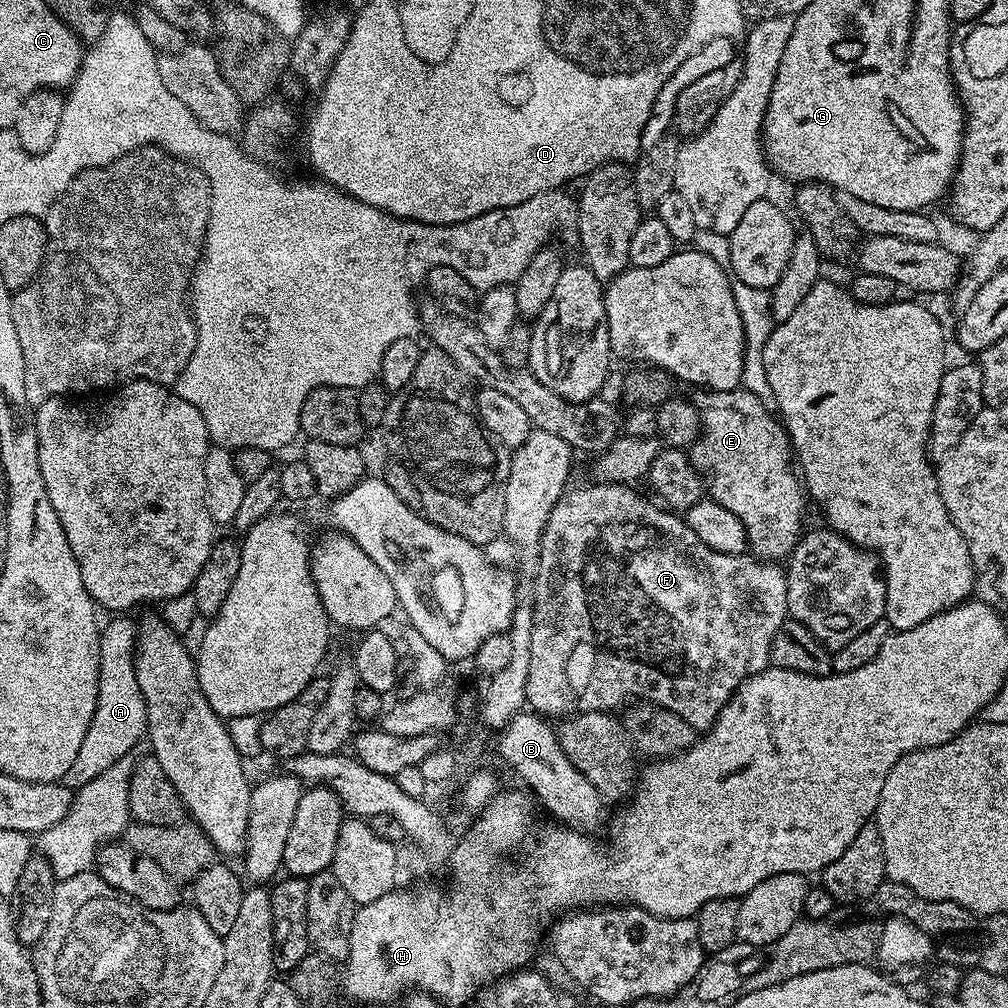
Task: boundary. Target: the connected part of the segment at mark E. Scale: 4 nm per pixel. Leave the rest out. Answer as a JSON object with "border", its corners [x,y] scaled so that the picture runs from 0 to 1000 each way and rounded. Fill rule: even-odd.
{"border":[[[736,383],[723,389],[698,387],[693,392],[694,394],[689,394],[688,400],[694,409],[696,428],[685,441],[685,455],[690,467],[700,477],[701,491],[708,498],[720,502],[720,506],[724,506],[724,510],[728,510],[732,518],[736,518],[738,530],[742,534],[741,547],[750,555],[774,558],[785,553],[796,531],[794,522],[798,518],[800,494],[795,477],[788,467],[788,452],[784,447],[784,438],[777,420],[771,416],[763,402],[757,401]]]}

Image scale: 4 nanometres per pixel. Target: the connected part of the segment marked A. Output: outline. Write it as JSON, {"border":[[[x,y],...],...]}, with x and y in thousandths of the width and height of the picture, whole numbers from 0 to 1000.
{"border":[[[110,612],[111,615],[103,617],[99,624],[97,696],[73,759],[63,769],[63,777],[70,782],[78,782],[109,762],[121,750],[132,745],[146,727],[144,693],[141,692],[134,665],[137,621],[133,615],[131,617],[127,613],[129,612]]]}

